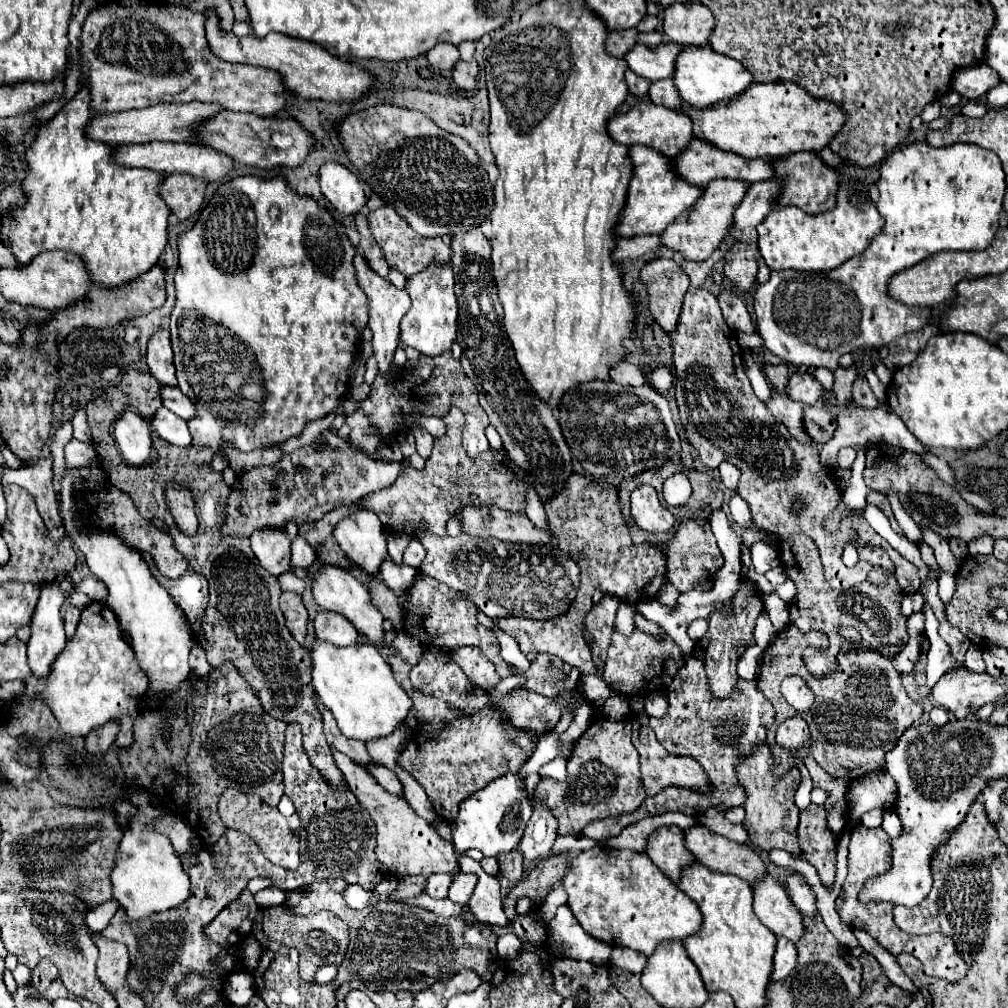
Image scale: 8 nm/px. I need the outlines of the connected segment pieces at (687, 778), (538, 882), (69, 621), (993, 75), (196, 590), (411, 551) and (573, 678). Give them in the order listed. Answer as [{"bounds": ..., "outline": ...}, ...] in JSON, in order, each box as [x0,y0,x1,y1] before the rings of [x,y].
[{"bounds":[632,714,708,796],"outline":[[[640,714],[634,720],[634,734],[632,734],[632,742],[636,746],[636,750],[640,752],[640,764],[642,764],[642,784],[646,790],[646,796],[654,796],[658,794],[664,786],[684,786],[684,788],[696,788],[700,792],[708,792],[708,778],[704,774],[704,770],[700,768],[700,764],[688,756],[674,756],[668,754],[666,748],[656,740],[654,730],[648,726],[648,716]]]},{"bounds":[502,852,570,920],"outline":[[[568,852],[544,858],[530,870],[528,876],[524,876],[520,882],[516,882],[512,888],[508,888],[508,894],[502,900],[508,920],[514,920],[518,916],[516,902],[520,898],[530,898],[536,908],[542,906],[548,892],[564,878],[564,874],[568,870],[568,862],[570,862]]]},{"bounds":[64,604,80,638],"outline":[[[70,604],[70,606],[66,608],[66,614],[64,614],[64,626],[66,626],[66,636],[68,636],[68,638],[72,638],[78,620],[80,620],[80,610]]]},{"bounds":[952,64,1000,100],"outline":[[[976,64],[966,70],[956,70],[952,88],[968,100],[978,100],[986,94],[988,88],[996,86],[998,82],[1000,82],[1000,76],[994,68],[990,68],[986,64]]]},{"bounds":[142,552,208,634],"outline":[[[144,552],[142,556],[146,558],[146,564],[150,566],[152,574],[158,578],[158,582],[170,592],[170,596],[174,598],[174,602],[178,602],[178,606],[182,604],[182,610],[184,610],[184,614],[186,614],[192,630],[200,634],[200,626],[202,626],[202,620],[204,620],[206,602],[208,602],[208,592],[206,592],[204,578],[200,578],[194,572],[190,572],[186,576],[180,576],[178,580],[168,580],[168,578],[164,578],[164,576],[158,574],[158,570],[154,566],[154,558],[150,558],[150,554]]]},{"bounds":[404,538,426,568],"outline":[[[412,538],[404,550],[404,564],[420,568],[424,558],[426,558],[426,548],[422,546],[422,542],[418,538]]]},{"bounds":[510,654,580,694],"outline":[[[538,654],[536,660],[530,662],[528,670],[520,670],[514,664],[510,664],[512,674],[526,678],[526,682],[520,686],[530,692],[554,692],[560,694],[564,690],[574,690],[580,682],[580,670],[572,668],[570,664],[564,664],[560,658],[550,654]]]}]

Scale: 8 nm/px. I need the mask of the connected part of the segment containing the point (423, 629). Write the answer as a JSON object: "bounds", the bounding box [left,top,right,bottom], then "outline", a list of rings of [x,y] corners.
{"bounds":[404,572,510,678],"outline":[[[418,572],[414,578],[414,584],[408,590],[408,596],[410,596],[408,614],[404,618],[404,628],[408,634],[418,638],[426,646],[432,644],[432,646],[440,648],[442,652],[452,652],[460,646],[478,646],[490,658],[490,662],[496,664],[496,672],[500,674],[500,678],[510,676],[508,664],[500,658],[500,646],[498,646],[494,634],[484,630],[478,624],[476,606],[464,594]]]}

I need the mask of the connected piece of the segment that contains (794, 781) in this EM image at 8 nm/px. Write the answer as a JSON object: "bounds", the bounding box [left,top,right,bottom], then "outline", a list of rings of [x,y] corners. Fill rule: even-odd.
{"bounds":[736,744,800,854],"outline":[[[766,744],[756,746],[752,752],[748,752],[744,758],[740,758],[736,766],[736,776],[738,784],[746,792],[746,818],[744,818],[744,828],[750,834],[750,842],[760,848],[760,850],[772,850],[772,848],[782,848],[788,850],[790,854],[800,854],[798,838],[796,838],[796,826],[798,826],[798,808],[794,806],[794,792],[800,786],[800,770],[792,768],[790,774],[786,774],[782,780],[774,780],[770,774],[770,750]]]}

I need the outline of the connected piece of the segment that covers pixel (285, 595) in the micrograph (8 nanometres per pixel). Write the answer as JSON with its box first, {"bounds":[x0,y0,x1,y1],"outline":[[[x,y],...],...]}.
{"bounds":[280,592,308,644],"outline":[[[282,592],[280,610],[284,612],[286,626],[292,632],[292,636],[300,644],[304,644],[306,634],[308,634],[308,610],[302,604],[302,596],[294,592]]]}

